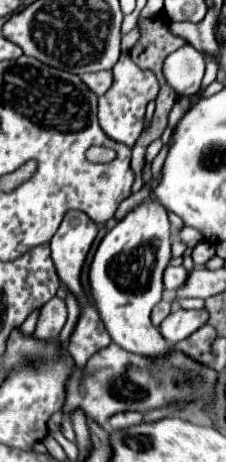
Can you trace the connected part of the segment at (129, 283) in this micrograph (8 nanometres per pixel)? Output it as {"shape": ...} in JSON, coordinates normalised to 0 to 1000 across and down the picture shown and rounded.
{"shape":[[[650,437],[580,455],[447,519],[394,576],[394,623],[420,667],[491,736],[571,762],[633,771],[721,771],[757,758],[659,693],[677,662],[712,649],[721,584],[757,558],[757,485],[739,455],[695,437]]]}

